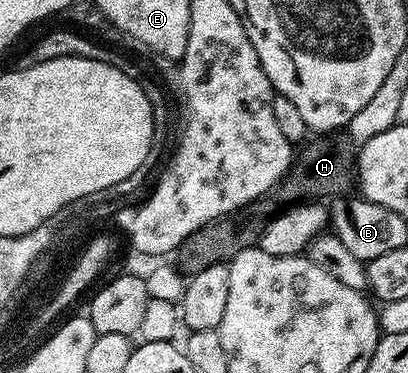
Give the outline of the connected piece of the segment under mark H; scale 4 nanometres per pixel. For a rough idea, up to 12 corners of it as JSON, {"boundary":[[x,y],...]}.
{"boundary":[[347,133],[305,141],[276,187],[190,232],[191,276],[257,245],[270,219],[344,196],[357,177]]}

